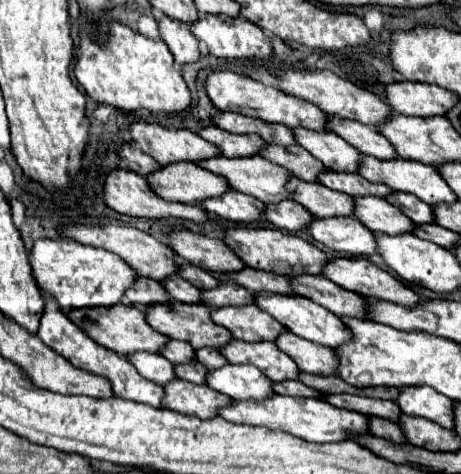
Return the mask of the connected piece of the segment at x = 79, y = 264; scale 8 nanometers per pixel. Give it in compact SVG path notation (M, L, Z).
M37 240L29 254L33 276L43 292L57 298L63 310L85 306L113 306L135 286L137 272L117 254L69 240Z

